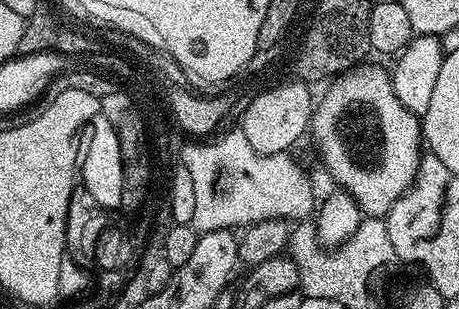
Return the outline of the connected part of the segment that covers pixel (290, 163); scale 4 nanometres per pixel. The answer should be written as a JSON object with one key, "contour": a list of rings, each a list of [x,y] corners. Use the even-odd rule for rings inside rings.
{"contour":[[[239,129],[220,135],[208,141],[186,142],[179,154],[180,166],[191,173],[191,185],[195,189],[195,217],[192,226],[198,232],[244,229],[250,223],[258,223],[264,219],[300,221],[314,214],[313,183],[305,176],[304,169],[292,159],[292,154],[260,155],[248,144]]]}

